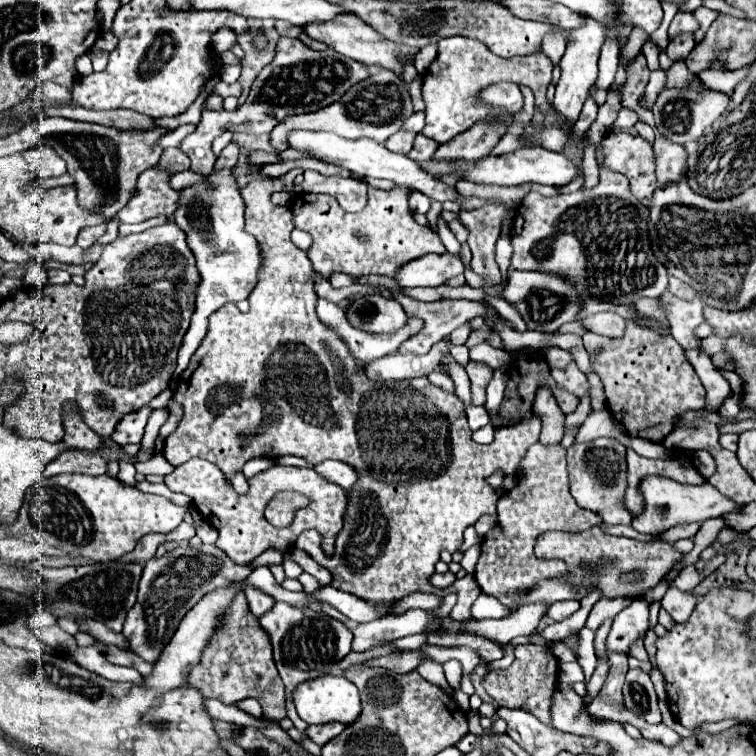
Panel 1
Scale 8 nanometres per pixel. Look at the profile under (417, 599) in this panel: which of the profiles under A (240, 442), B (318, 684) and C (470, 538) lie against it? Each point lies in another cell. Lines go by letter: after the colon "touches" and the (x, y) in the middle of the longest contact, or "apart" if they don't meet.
A: touches (416, 592)
B: apart
C: apart

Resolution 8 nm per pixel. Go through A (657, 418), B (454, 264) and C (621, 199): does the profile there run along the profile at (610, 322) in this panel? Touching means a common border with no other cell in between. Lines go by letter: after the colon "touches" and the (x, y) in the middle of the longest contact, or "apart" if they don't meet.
A: touches (608, 336)
B: apart
C: touches (596, 312)

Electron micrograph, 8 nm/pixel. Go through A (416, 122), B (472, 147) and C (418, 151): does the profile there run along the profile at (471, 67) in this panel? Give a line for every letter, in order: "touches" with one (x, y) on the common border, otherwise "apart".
A: touches (424, 122)
B: touches (461, 132)
C: touches (429, 138)

